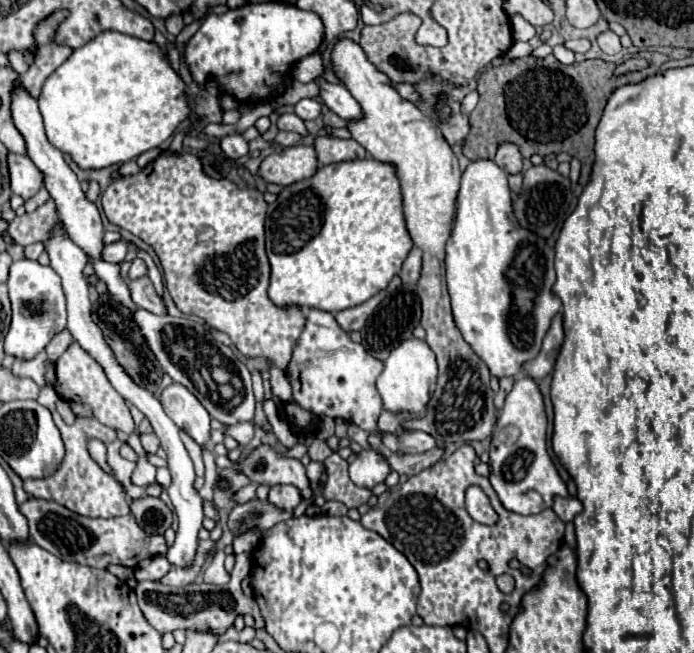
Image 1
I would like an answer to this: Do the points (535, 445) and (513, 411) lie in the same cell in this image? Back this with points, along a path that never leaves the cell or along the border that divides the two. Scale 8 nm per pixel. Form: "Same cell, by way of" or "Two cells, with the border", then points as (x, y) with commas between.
Same cell, by way of (527, 436)

